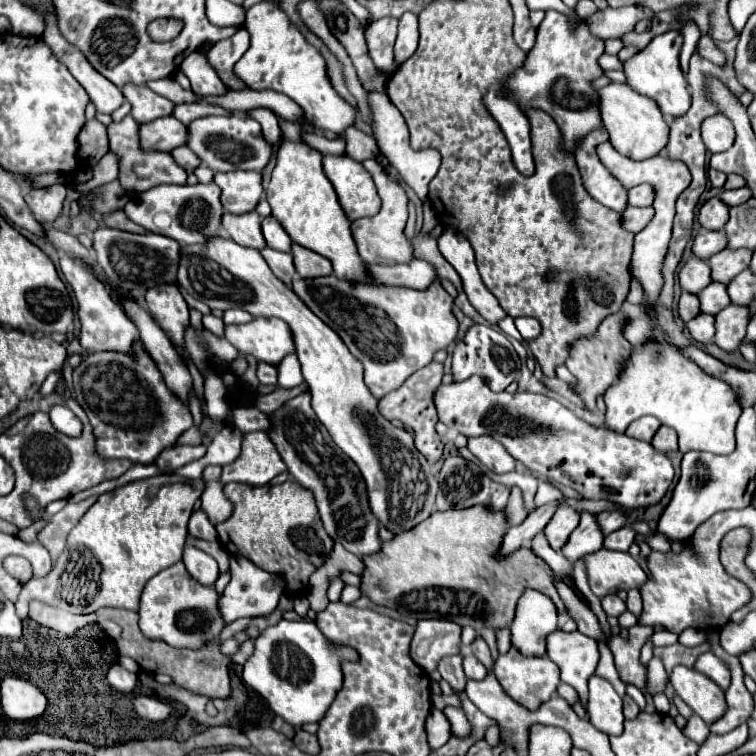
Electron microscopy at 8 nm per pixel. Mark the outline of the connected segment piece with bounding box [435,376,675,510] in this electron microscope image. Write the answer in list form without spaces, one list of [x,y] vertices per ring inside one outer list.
[[[471,376],[459,384],[441,384],[441,388],[435,394],[435,408],[439,412],[439,420],[463,436],[491,436],[497,442],[501,442],[507,452],[521,464],[525,464],[533,474],[553,478],[563,486],[569,486],[581,494],[581,498],[587,500],[611,500],[621,504],[627,510],[635,508],[651,508],[659,504],[675,476],[671,460],[655,450],[649,442],[629,438],[625,434],[607,430],[607,428],[595,428],[587,424],[585,420],[577,418],[567,406],[561,402],[547,398],[543,394],[531,394],[531,392],[493,392],[487,388],[487,384],[479,376]]]

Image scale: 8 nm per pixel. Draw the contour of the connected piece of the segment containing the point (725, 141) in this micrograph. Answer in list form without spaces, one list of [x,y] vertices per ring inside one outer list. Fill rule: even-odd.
[[[715,114],[703,120],[701,138],[705,142],[705,148],[711,154],[725,152],[733,146],[735,130],[733,130],[733,124],[723,114]]]

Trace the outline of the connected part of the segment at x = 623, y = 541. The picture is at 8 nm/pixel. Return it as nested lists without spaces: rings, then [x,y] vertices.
[[[623,526],[619,530],[615,530],[613,534],[609,534],[603,542],[603,546],[607,550],[619,550],[619,552],[627,552],[629,546],[635,542],[635,530],[631,526]]]

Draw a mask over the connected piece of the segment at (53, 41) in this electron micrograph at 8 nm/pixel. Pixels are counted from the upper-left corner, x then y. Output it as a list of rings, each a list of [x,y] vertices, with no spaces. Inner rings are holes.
[[[45,13],[43,16],[45,21],[43,40],[49,44],[57,60],[63,62],[73,74],[73,78],[85,88],[91,102],[97,106],[97,112],[113,114],[125,100],[121,90],[115,84],[111,84],[105,76],[101,76],[75,46],[67,44],[67,40],[59,32],[54,13]]]

